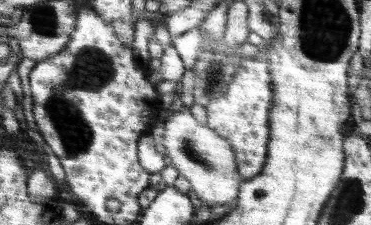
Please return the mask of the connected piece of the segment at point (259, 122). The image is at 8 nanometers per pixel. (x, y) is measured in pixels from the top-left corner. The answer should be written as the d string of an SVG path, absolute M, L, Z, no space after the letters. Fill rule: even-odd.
M265 53L257 57L243 58L237 65L226 92L206 106L206 123L215 133L225 137L235 149L239 149L239 165L243 165L243 181L254 178L263 169L267 157L269 139L269 112L273 92Z

